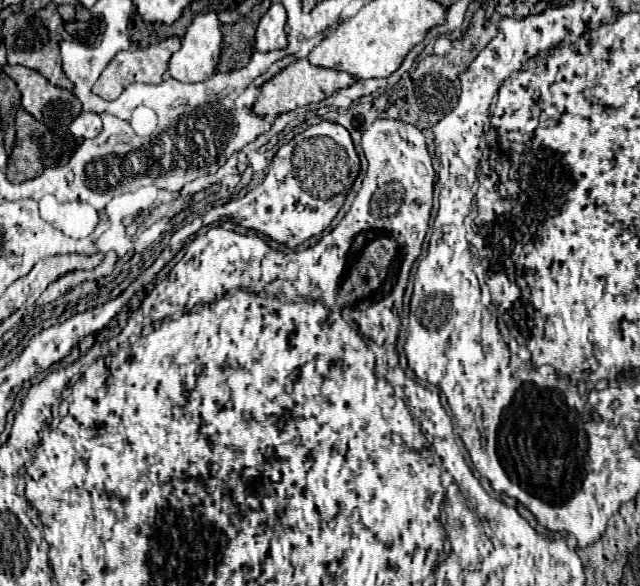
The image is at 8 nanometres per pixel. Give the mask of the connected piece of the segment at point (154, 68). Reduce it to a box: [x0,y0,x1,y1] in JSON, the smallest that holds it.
[94,38,180,100]

